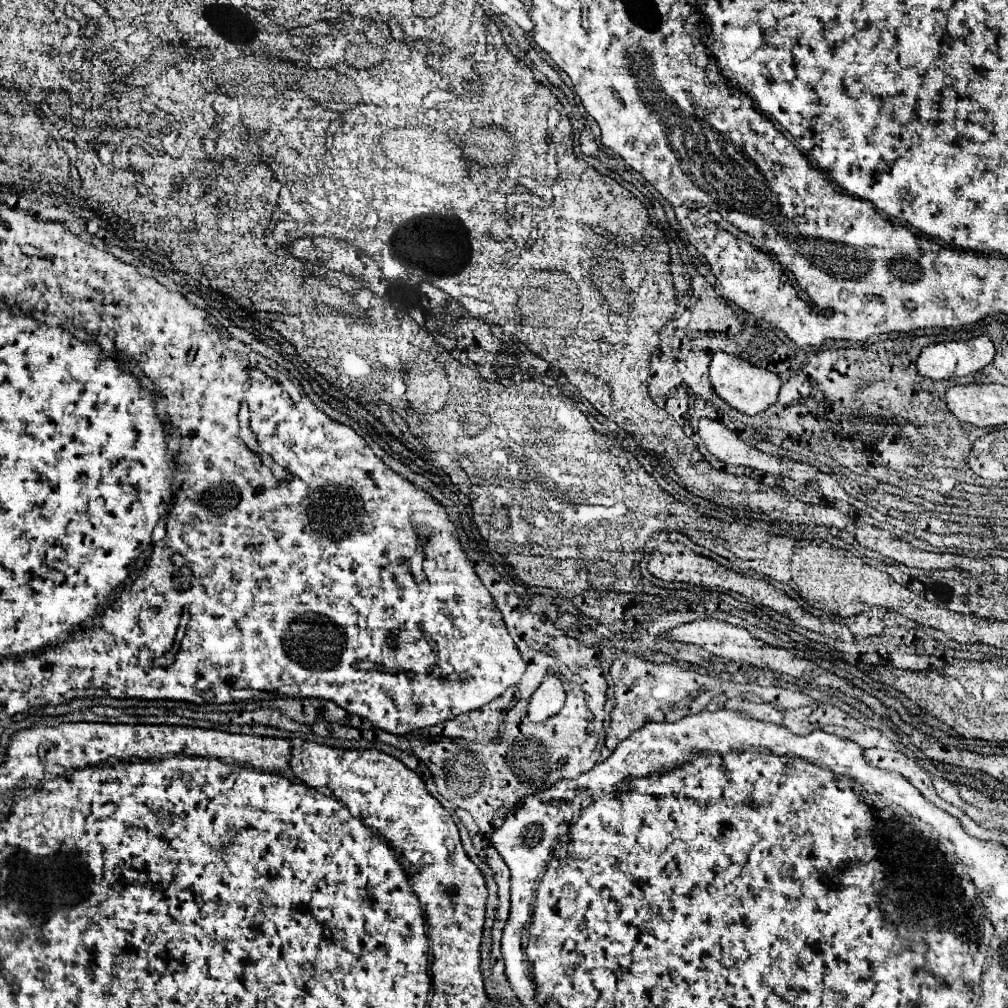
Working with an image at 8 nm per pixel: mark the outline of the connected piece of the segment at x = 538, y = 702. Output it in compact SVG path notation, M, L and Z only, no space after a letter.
M548 676L540 688L534 692L530 704L528 704L528 718L532 722L544 722L550 716L558 714L564 706L566 692L558 676Z

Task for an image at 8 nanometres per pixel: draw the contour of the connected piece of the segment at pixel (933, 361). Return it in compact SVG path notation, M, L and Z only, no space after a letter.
M988 336L972 340L940 342L926 346L916 360L918 372L932 380L948 380L968 376L988 366L996 356L996 348Z

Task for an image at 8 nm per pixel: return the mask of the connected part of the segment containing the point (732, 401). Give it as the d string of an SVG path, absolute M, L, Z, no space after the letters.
M716 352L712 356L712 362L710 362L710 380L712 380L712 386L716 390L716 394L726 400L732 408L748 414L748 416L754 416L762 410L766 410L768 406L772 406L778 398L778 390L782 386L782 380L778 378L778 374L766 370L766 368L758 368L746 360L742 360L740 356L730 356L726 352Z

